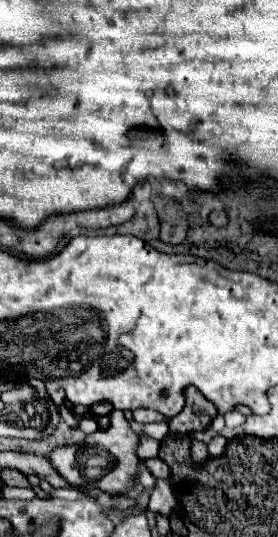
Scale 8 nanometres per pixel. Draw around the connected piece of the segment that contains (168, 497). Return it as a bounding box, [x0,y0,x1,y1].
[148,480,176,516]

